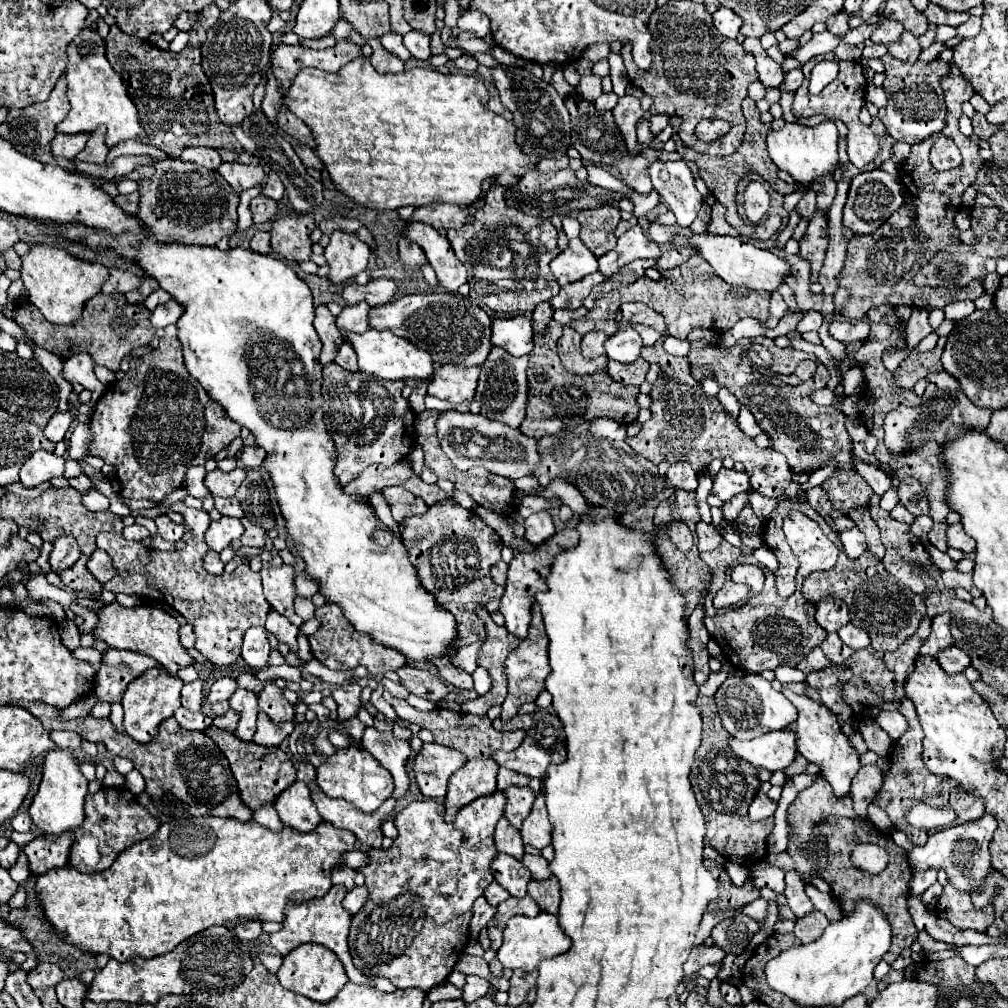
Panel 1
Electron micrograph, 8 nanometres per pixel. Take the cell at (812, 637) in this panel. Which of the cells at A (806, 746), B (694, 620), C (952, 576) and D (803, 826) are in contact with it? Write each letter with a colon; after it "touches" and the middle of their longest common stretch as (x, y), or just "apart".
A: apart
B: touches (706, 627)
C: apart
D: apart

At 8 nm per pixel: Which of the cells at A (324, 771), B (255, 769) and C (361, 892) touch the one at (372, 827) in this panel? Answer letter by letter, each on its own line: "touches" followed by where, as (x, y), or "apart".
A: touches (346, 799)
B: touches (296, 771)
C: apart

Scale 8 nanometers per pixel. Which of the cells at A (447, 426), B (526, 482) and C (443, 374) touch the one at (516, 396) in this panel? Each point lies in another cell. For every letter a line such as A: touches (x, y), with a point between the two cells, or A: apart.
A: touches (498, 421)
B: apart
C: touches (477, 383)

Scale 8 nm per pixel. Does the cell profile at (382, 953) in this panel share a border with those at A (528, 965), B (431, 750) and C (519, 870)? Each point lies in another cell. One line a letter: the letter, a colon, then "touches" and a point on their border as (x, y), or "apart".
A: apart
B: touches (434, 798)
C: touches (490, 867)

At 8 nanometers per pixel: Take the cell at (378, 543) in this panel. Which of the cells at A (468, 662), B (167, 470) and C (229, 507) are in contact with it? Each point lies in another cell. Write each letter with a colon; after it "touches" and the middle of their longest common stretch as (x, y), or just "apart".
A: touches (455, 655)
B: touches (203, 387)
C: apart

